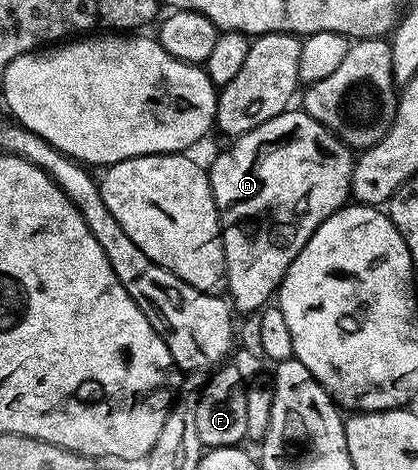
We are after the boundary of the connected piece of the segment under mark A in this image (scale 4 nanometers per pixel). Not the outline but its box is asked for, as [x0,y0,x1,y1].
[207,110,354,314]

